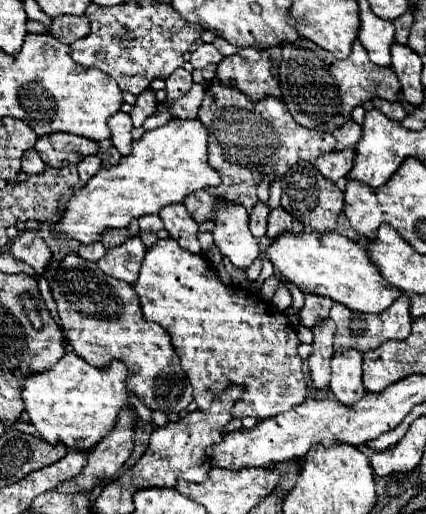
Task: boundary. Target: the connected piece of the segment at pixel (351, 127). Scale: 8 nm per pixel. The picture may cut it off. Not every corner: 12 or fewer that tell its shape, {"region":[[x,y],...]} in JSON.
{"region":[[347,121],[333,131],[335,151],[355,147],[361,139],[361,125]]}

